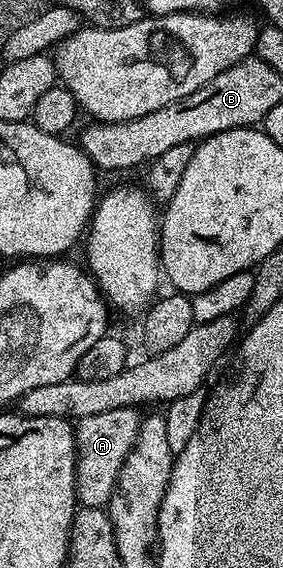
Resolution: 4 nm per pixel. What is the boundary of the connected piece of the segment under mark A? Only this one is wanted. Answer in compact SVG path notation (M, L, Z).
M134 407L112 409L87 416L76 423L77 435L77 501L87 508L108 507L117 487L119 472L141 431L142 415Z

